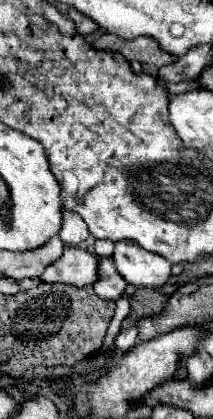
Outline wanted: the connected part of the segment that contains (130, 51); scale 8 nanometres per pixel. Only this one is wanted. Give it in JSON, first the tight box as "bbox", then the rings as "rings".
{"bbox":[94,34,174,76],"rings":[[[102,34],[102,38],[98,38],[94,42],[94,48],[100,50],[114,50],[120,52],[128,62],[138,60],[142,64],[142,68],[150,74],[156,76],[156,70],[174,62],[174,58],[168,58],[168,54],[164,54],[164,50],[160,50],[156,46],[156,42],[152,42],[150,38],[134,38],[134,40],[122,40],[116,38],[112,34]]]}

